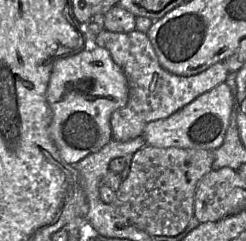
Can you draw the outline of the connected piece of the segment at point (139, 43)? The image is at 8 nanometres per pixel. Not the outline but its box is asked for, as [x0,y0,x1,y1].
[91,29,228,142]

